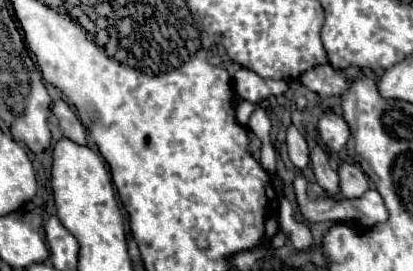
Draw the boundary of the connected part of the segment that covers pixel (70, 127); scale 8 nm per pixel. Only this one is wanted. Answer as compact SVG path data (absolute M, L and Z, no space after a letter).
M57 100L53 104L53 114L57 116L65 138L69 138L69 140L73 140L75 144L81 144L81 146L87 144L87 134L85 134L83 124L79 122L75 112L71 112L71 108L63 100Z

